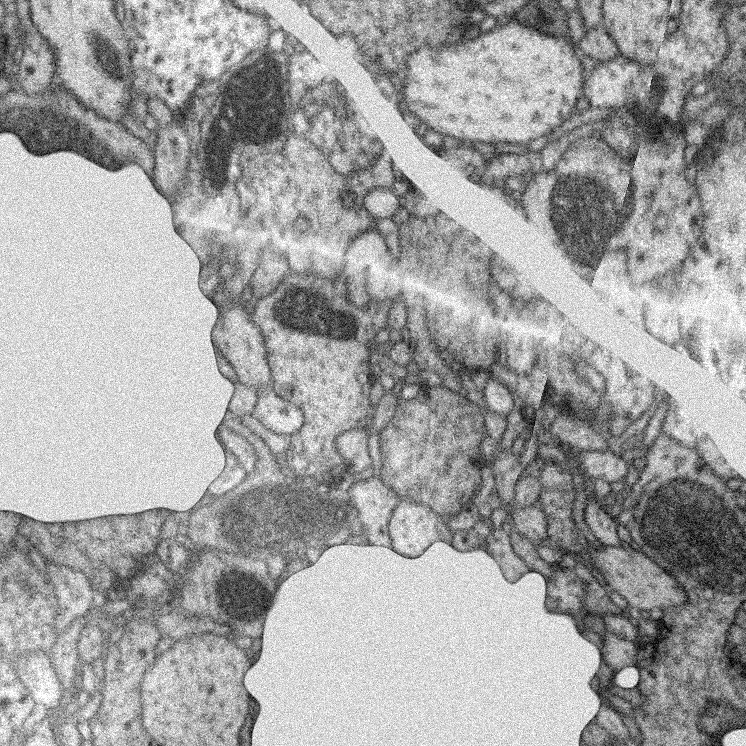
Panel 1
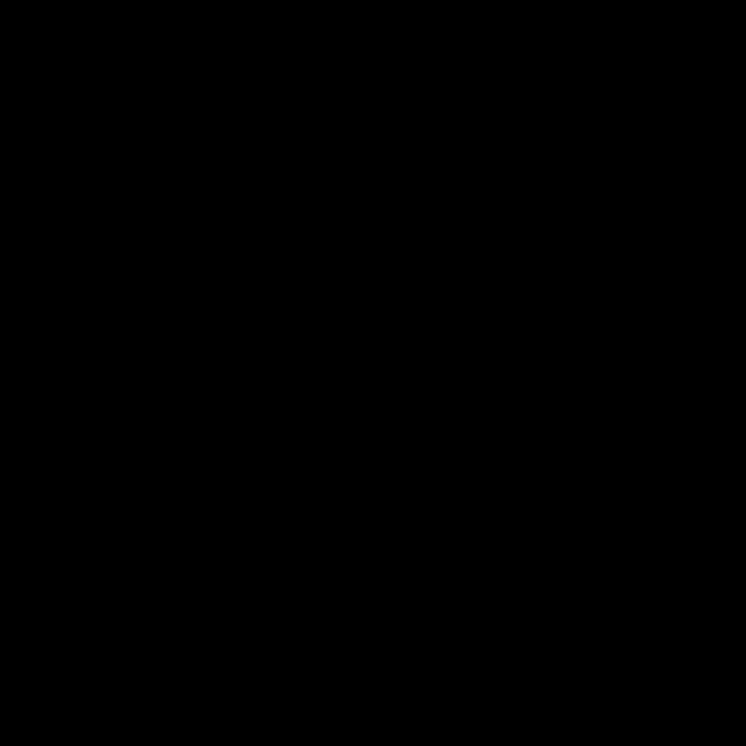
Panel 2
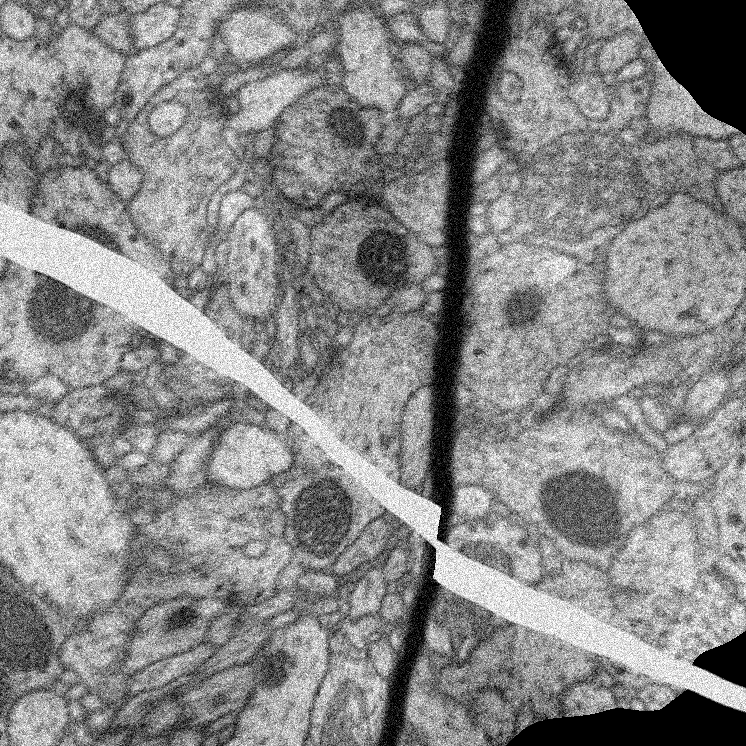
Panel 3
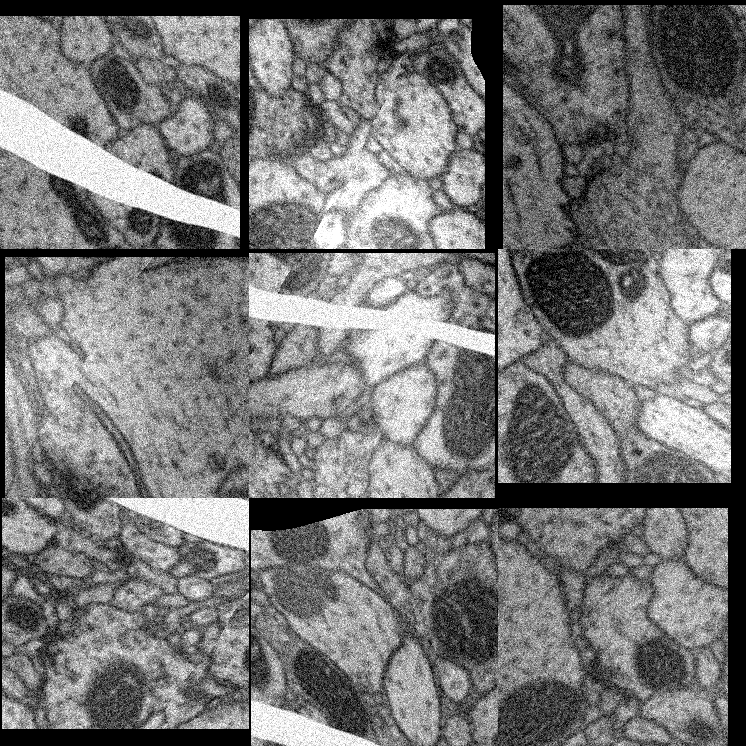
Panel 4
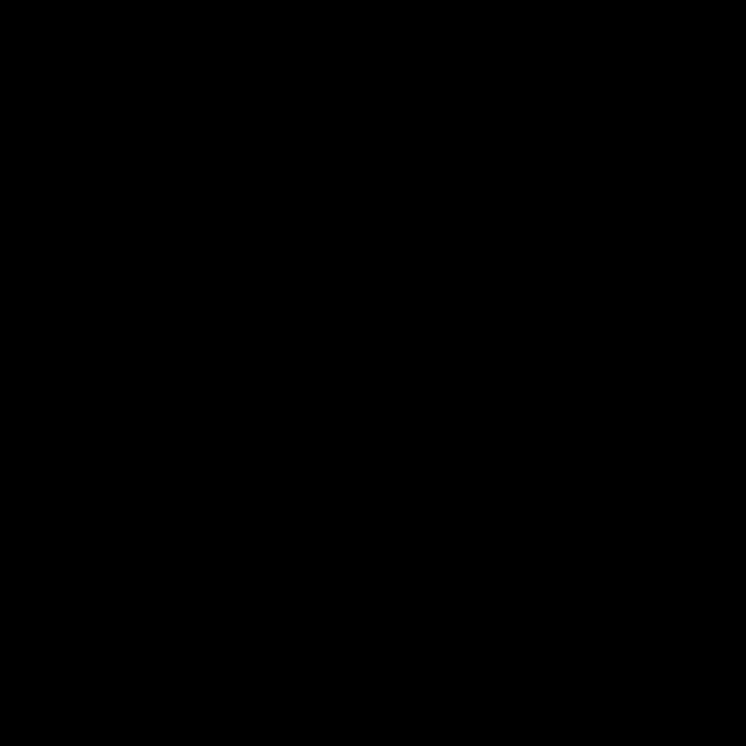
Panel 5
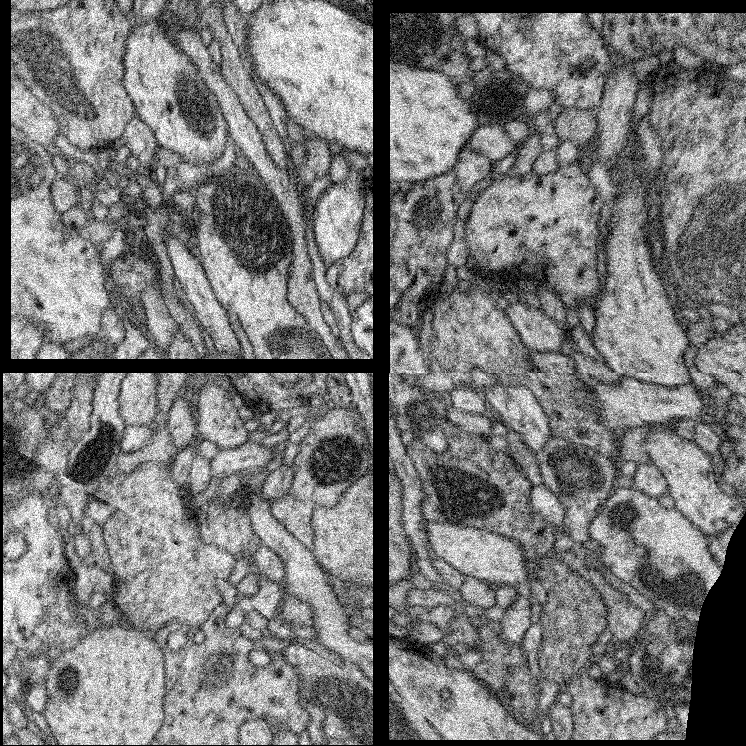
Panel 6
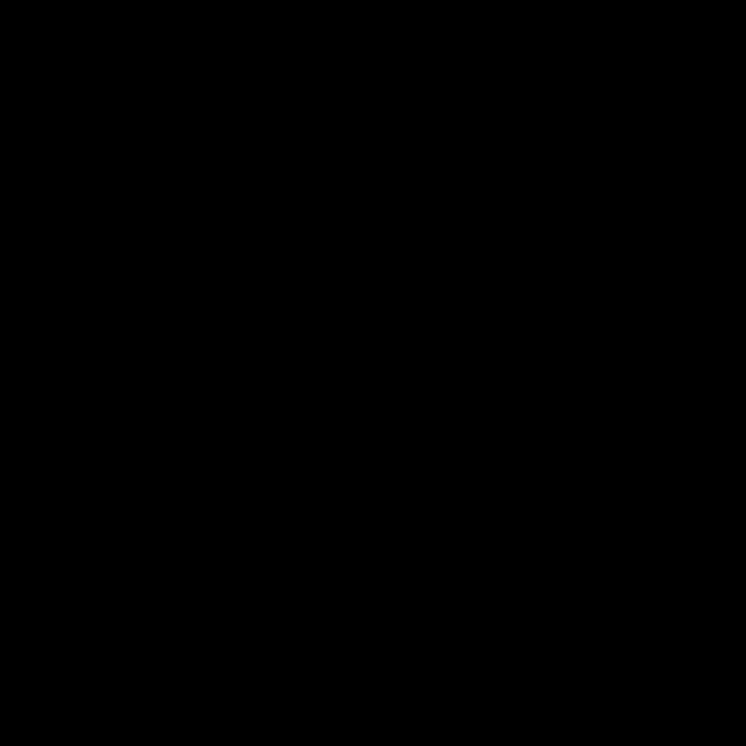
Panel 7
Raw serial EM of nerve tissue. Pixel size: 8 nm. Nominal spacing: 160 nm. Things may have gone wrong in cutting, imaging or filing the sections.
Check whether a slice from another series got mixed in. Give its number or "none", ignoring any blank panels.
4

